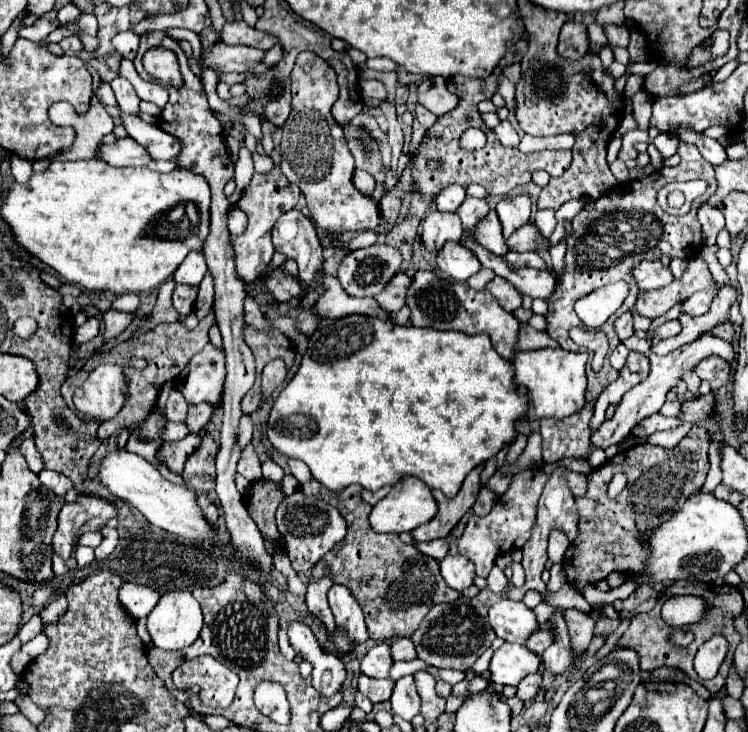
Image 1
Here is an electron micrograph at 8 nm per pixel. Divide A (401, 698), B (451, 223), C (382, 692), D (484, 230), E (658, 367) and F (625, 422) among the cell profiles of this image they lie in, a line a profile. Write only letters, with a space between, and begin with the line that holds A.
A
B
C
D
E F

